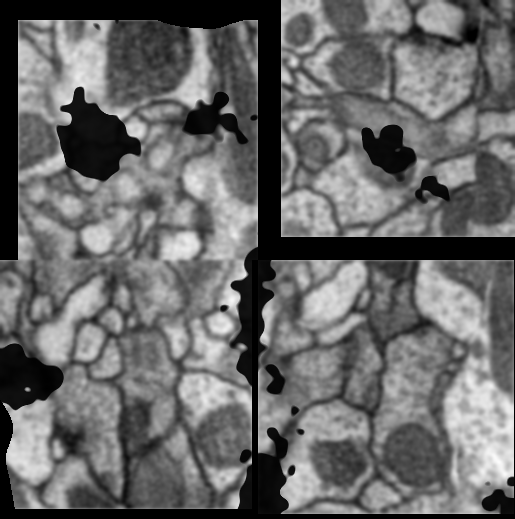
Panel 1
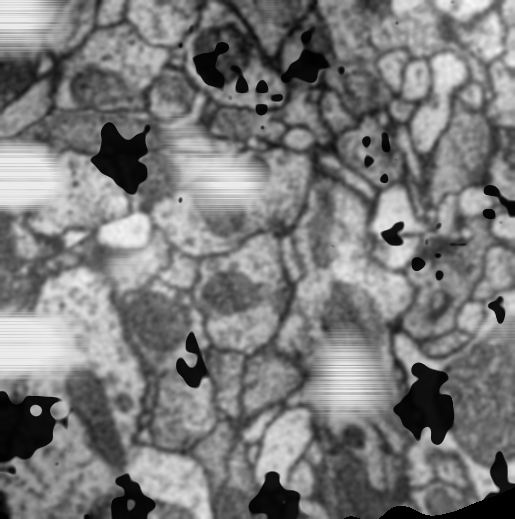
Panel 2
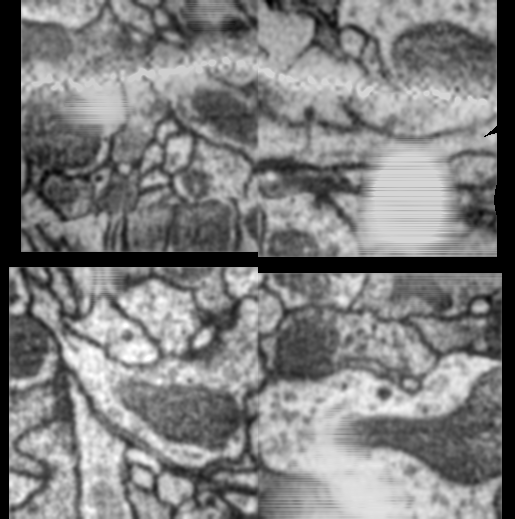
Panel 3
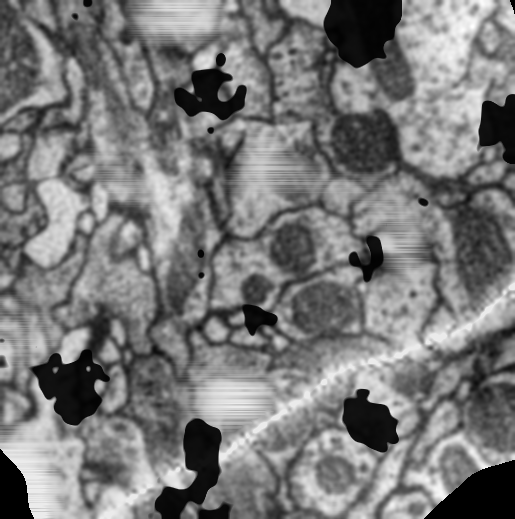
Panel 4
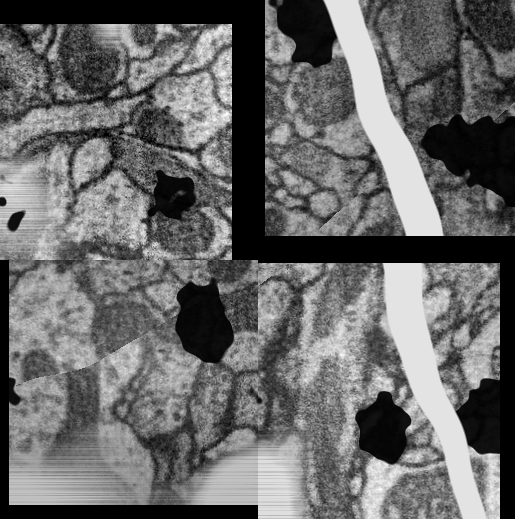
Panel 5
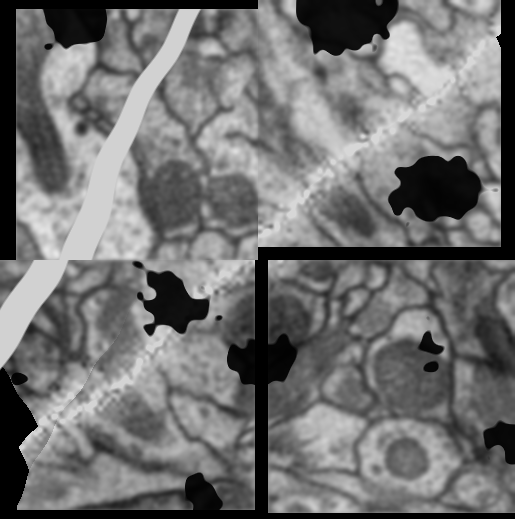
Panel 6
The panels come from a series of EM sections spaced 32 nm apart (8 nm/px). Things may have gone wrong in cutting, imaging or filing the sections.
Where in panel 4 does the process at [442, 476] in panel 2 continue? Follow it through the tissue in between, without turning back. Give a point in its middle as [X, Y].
[38, 5]

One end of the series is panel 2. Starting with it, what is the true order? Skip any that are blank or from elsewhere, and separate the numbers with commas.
2, 1, 5, 4, 6, 3

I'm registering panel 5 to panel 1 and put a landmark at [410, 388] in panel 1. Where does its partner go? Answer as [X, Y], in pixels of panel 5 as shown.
[168, 377]

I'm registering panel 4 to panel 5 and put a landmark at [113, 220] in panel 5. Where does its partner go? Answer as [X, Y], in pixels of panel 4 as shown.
[394, 293]

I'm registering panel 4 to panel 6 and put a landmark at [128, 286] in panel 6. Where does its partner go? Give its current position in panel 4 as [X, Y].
[455, 205]

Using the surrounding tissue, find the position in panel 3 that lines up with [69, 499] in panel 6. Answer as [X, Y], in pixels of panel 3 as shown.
[89, 489]

